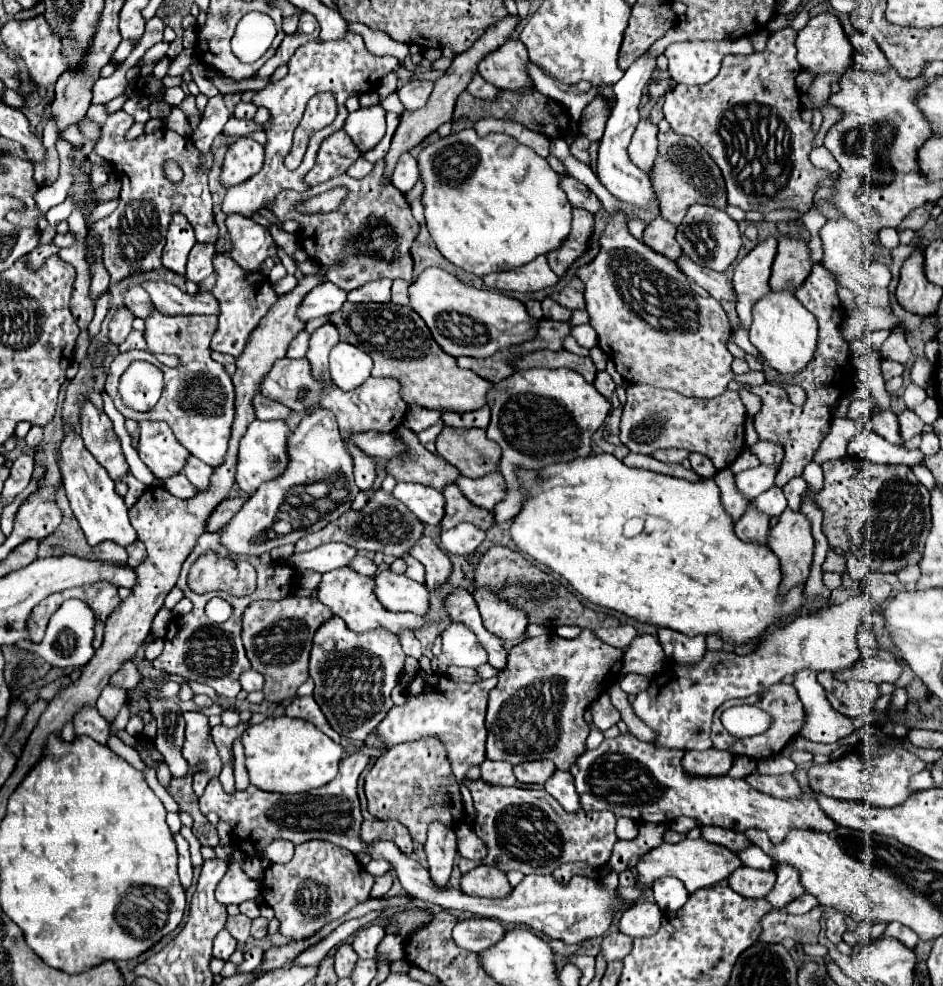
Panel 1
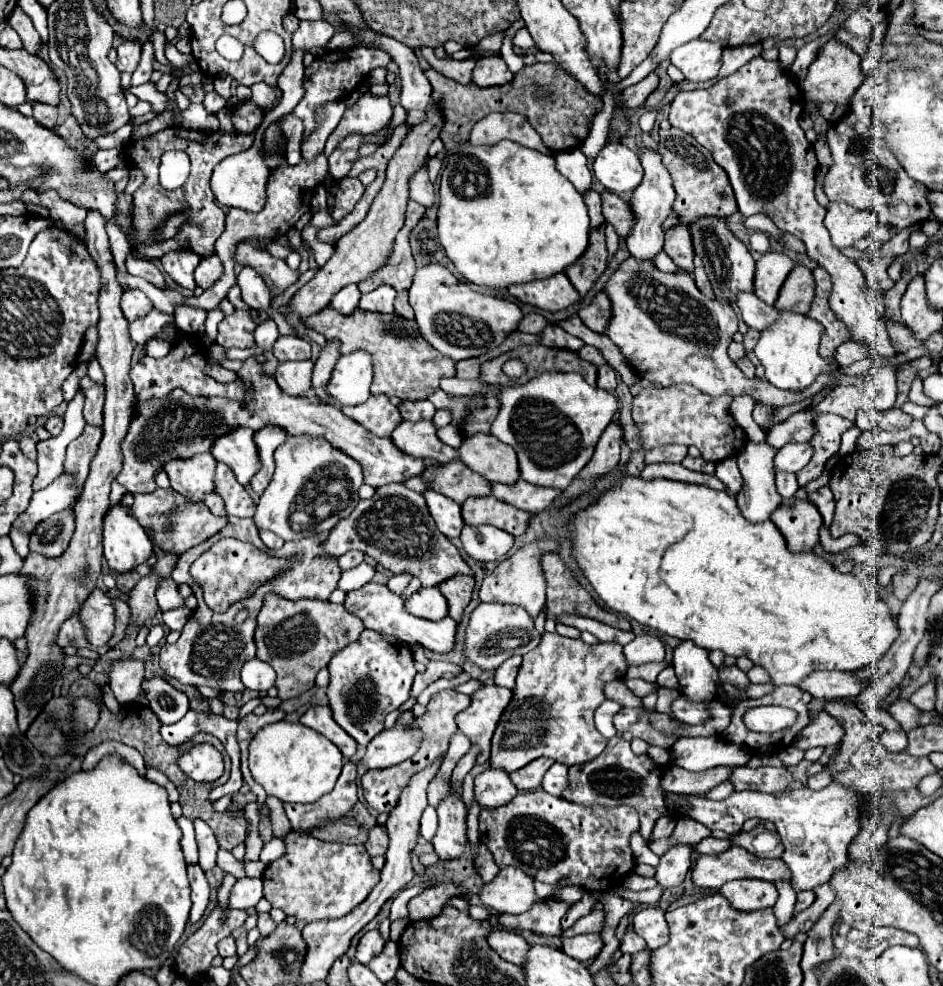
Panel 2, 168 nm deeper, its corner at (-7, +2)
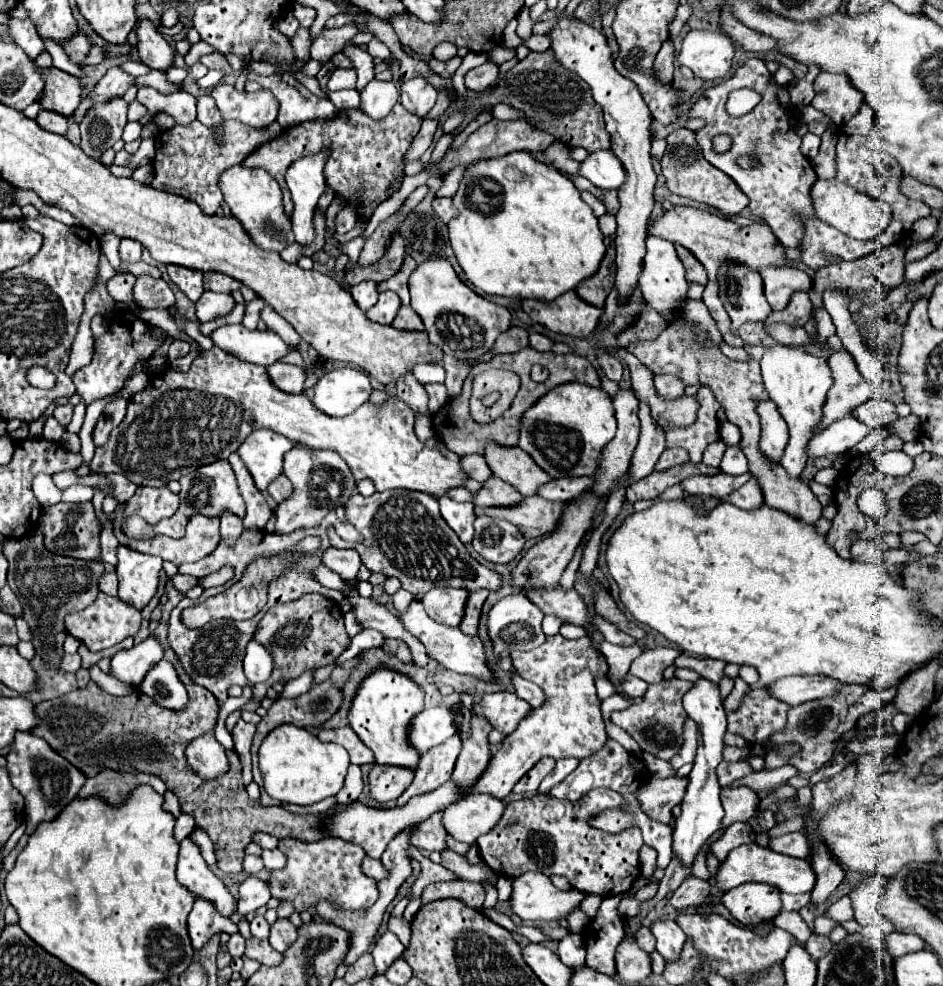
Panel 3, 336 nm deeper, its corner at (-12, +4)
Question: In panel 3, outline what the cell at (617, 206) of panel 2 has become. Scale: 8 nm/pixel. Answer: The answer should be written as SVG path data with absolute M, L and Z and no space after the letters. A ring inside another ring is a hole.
M674 207L672 211L662 213L660 221L654 221L650 225L650 235L668 239L674 245L682 245L686 247L708 271L708 285L704 289L704 303L710 311L710 315L714 317L724 341L732 347L742 347L742 339L738 335L738 331L732 331L730 327L730 317L724 311L724 305L718 297L718 267L722 263L738 263L738 265L746 265L752 271L762 271L766 267L790 267L794 265L792 259L786 257L784 247L778 243L778 239L774 239L774 233L770 231L770 227L766 227L766 223L762 221L754 221L746 227L740 227L724 217L700 211L700 209L692 209L692 207Z

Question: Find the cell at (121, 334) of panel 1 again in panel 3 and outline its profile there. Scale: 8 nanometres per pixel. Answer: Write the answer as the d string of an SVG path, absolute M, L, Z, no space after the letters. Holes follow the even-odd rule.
M140 275L134 287L134 299L144 307L172 307L174 293L164 279L154 279L152 275Z

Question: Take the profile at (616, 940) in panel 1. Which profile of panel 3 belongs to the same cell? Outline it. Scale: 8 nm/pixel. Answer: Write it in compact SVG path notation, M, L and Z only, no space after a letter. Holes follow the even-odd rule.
M640 927L640 929L636 931L636 941L638 941L638 945L640 945L644 951L648 951L648 953L656 951L656 941L654 941L654 935L652 935L650 927Z

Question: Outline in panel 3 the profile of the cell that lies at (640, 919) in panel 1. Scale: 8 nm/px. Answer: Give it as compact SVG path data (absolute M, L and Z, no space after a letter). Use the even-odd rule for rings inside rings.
M672 919L666 921L656 921L650 927L656 937L656 949L666 961L678 961L682 947L686 943L686 935L680 929L680 925Z

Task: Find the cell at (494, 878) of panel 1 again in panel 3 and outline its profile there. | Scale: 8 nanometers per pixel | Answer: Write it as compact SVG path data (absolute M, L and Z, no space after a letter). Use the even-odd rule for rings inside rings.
M530 871L514 879L510 903L522 921L560 921L578 909L584 897L578 889L562 891L544 873Z

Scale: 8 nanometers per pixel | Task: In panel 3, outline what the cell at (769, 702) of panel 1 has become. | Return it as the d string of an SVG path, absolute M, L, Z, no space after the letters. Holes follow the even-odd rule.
M766 689L748 691L740 707L728 713L728 731L742 735L750 745L762 745L770 735L786 725L786 713L790 707L770 699Z

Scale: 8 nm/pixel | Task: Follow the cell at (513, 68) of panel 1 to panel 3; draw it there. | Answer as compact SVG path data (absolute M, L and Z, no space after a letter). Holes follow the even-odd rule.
M486 61L484 65L474 67L464 75L466 87L470 91L486 91L490 85L494 85L496 77L498 77L498 65L492 61Z

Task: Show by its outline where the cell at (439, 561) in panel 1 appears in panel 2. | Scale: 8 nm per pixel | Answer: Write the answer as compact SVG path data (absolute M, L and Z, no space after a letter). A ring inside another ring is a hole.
M455 575L455 577L449 577L437 585L437 589L445 595L445 599L449 603L449 615L455 621L461 619L461 613L471 599L473 585L475 585L475 581L469 575Z

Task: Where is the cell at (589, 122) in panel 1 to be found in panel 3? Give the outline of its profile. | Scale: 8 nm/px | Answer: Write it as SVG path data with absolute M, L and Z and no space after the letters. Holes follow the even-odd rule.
M666 39L662 43L660 53L656 55L654 61L654 71L658 77L662 77L662 81L672 81L672 73L674 73L674 45L670 39Z

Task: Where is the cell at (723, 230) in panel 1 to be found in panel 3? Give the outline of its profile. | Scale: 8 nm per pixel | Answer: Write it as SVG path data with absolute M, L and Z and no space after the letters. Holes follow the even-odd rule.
M726 263L720 267L718 283L720 299L730 315L732 330L738 330L744 323L766 321L766 317L772 313L764 297L760 273Z

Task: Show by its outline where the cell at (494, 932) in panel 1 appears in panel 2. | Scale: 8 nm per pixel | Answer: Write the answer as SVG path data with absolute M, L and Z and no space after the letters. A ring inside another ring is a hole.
M491 929L491 933L487 935L487 943L505 961L511 961L515 965L521 965L521 961L525 959L525 949L529 949L529 943L521 935L507 929Z

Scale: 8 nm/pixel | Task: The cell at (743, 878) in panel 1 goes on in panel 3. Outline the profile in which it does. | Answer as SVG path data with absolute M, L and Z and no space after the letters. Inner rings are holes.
M746 883L730 889L724 895L724 907L746 927L754 927L762 921L772 921L780 909L780 891L766 887L766 883Z

